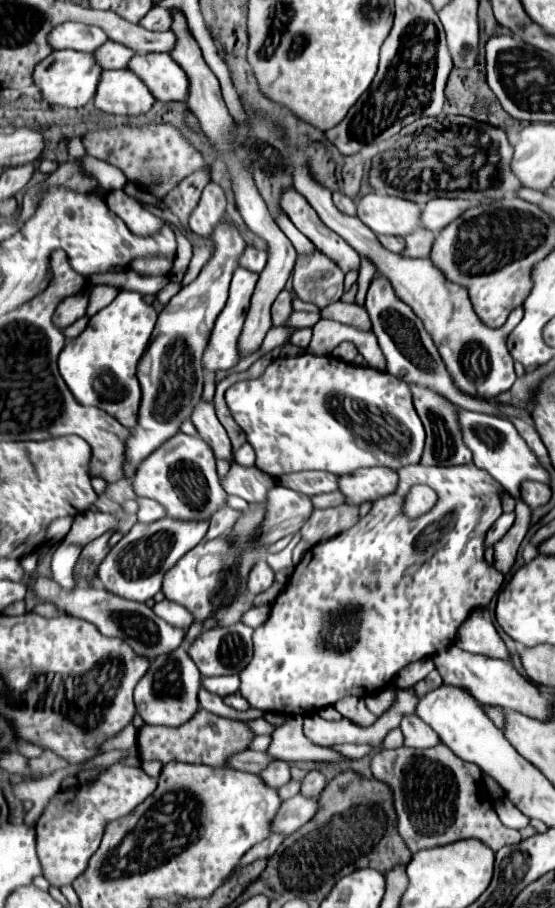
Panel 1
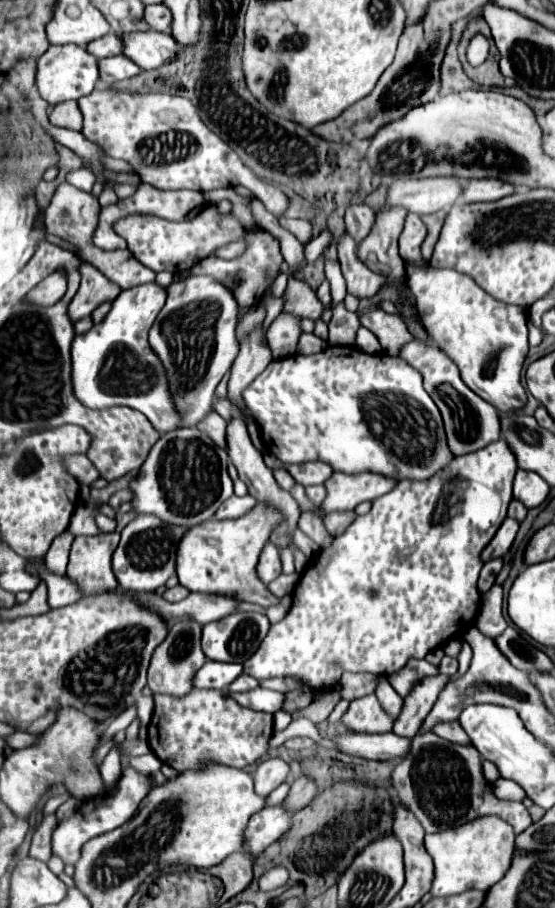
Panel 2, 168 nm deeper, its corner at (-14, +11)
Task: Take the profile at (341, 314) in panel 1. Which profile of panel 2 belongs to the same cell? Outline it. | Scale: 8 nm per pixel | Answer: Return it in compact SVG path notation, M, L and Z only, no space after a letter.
M370 311L360 315L360 323L378 337L382 349L388 355L396 357L398 347L402 347L402 343L412 341L406 327L402 327L402 319L398 319L398 315L388 315L384 311Z

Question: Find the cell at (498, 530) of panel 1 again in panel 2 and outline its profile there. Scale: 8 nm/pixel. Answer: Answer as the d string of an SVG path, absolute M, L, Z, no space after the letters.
M508 517L508 519L502 523L502 527L498 529L498 533L494 535L494 539L488 543L488 547L482 551L482 559L484 559L484 561L490 561L490 559L494 559L494 557L504 557L504 555L508 553L510 545L512 545L514 537L516 537L518 525L520 525L520 523L518 523L516 519Z

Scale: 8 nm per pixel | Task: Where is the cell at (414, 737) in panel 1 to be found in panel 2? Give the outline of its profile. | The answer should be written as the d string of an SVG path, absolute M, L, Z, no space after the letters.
M458 721L436 723L436 725L432 727L432 731L434 731L438 737L442 737L442 739L446 739L446 741L452 741L452 743L470 743L468 735L462 731L462 727L460 727Z

